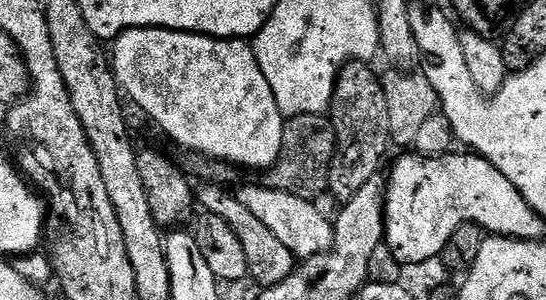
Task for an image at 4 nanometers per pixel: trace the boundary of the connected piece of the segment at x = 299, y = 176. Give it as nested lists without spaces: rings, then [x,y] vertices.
[[[302,114],[301,116],[293,116],[284,125],[280,159],[267,169],[267,183],[271,187],[277,188],[279,192],[294,194],[294,198],[319,201],[319,196],[328,192],[330,162],[334,162],[335,153],[336,135],[331,119],[327,115]]]

